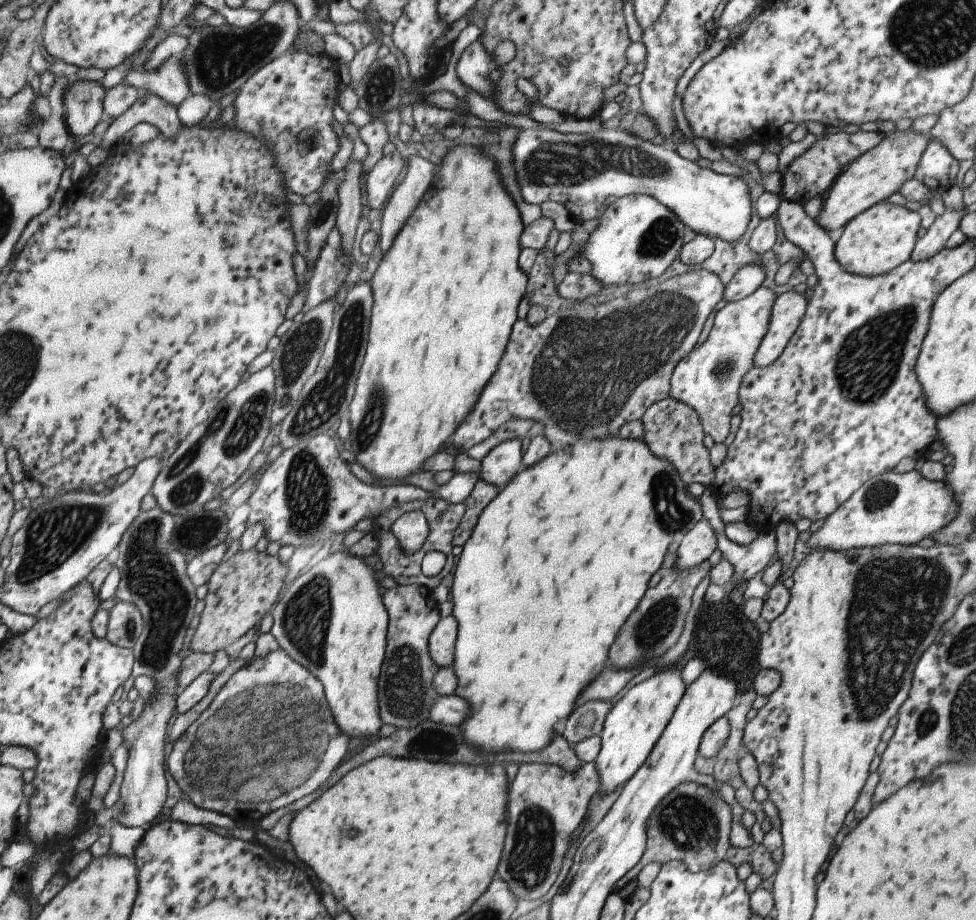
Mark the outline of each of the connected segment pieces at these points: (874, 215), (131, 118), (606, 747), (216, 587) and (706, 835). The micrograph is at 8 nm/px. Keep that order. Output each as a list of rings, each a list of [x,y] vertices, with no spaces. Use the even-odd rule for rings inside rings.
[[[882,201],[857,214],[844,226],[844,232],[834,244],[836,260],[846,272],[864,276],[883,275],[894,270],[912,256],[921,218],[918,211]]]
[[[143,91],[134,104],[110,124],[103,134],[100,148],[108,151],[112,145],[122,142],[122,136],[140,122],[151,124],[164,138],[176,138],[176,134],[182,130],[177,107],[166,104],[164,98],[152,92]]]
[[[682,665],[657,669],[654,675],[629,689],[608,712],[601,732],[600,754],[595,760],[602,796],[612,794],[626,784],[646,762],[687,688],[681,672]]]
[[[256,548],[233,556],[215,568],[208,579],[208,593],[205,596],[205,608],[200,624],[191,640],[192,652],[218,652],[230,648],[231,644],[242,638],[252,628],[258,628],[259,622],[272,612],[286,586],[288,564],[282,563],[278,556],[259,552]]]
[[[684,782],[674,788],[664,800],[654,808],[648,818],[646,828],[647,845],[640,862],[633,866],[617,884],[614,884],[614,893],[620,892],[628,884],[634,883],[637,876],[650,862],[666,864],[670,861],[681,860],[694,872],[712,868],[715,863],[728,861],[736,868],[742,864],[751,863],[752,872],[760,874],[762,880],[772,877],[779,867],[763,843],[750,848],[736,848],[730,844],[732,830],[732,810],[722,799],[719,791],[712,792],[710,788],[696,782]]]

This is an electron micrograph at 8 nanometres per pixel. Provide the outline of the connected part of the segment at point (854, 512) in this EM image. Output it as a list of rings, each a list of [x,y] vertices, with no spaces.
[[[915,469],[904,474],[882,473],[866,480],[866,484],[862,484],[844,504],[841,504],[830,516],[827,516],[824,526],[813,530],[806,547],[808,551],[809,548],[812,548],[812,551],[846,552],[852,548],[874,548],[874,546],[882,546],[882,544],[916,545],[926,536],[936,534],[942,528],[946,528],[954,520],[956,510],[958,510],[958,504],[952,496],[952,490],[948,490],[944,480],[938,480],[938,482],[926,480]]]

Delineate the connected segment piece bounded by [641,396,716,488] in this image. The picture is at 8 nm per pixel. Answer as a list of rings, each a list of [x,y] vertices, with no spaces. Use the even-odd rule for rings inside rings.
[[[669,396],[652,404],[642,416],[641,421],[644,427],[643,440],[656,458],[668,460],[676,468],[676,472],[680,474],[680,478],[686,486],[702,484],[705,488],[710,487],[710,484],[714,482],[716,468],[712,466],[710,452],[702,442],[705,432],[694,408],[690,408],[690,405],[686,406],[678,400],[675,401]]]

